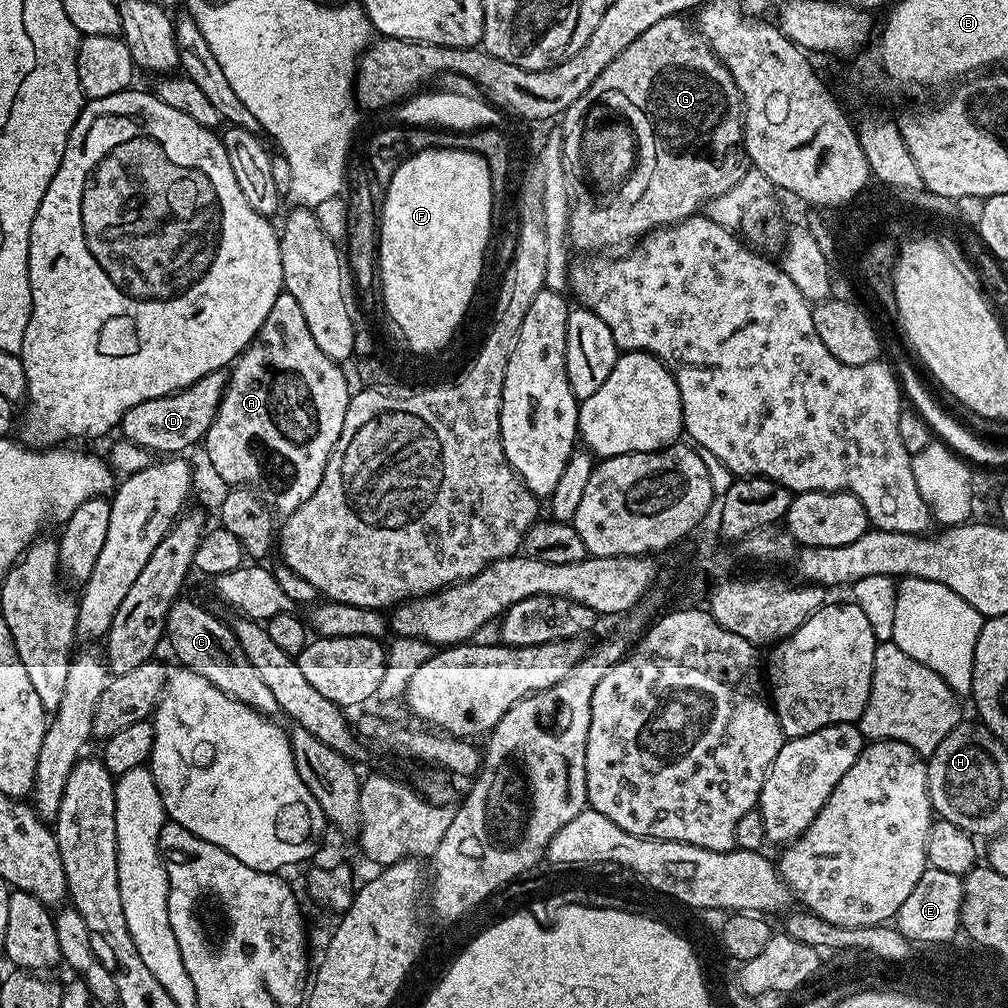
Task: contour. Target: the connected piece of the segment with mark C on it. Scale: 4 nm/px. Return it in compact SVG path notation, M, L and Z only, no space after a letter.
M184 599L172 601L164 623L166 644L172 647L173 654L180 659L177 661L183 667L194 670L194 674L202 674L202 678L218 686L222 694L250 706L260 715L279 717L281 711L278 702L274 702L274 693L262 683L262 677L254 671L254 666L250 666L250 658L246 658L242 646L238 646L238 638L232 633L231 627L194 601Z

